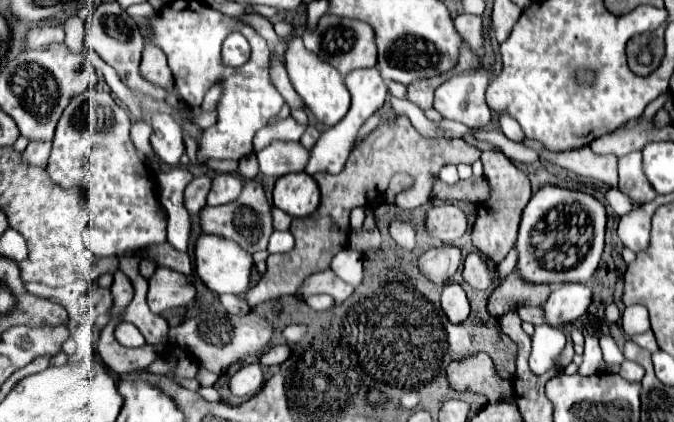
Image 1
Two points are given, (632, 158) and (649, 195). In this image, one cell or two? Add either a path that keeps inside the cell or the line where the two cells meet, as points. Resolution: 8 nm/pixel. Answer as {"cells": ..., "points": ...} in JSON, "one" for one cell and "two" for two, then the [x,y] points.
{"cells":"one","points":[[636,177]]}

